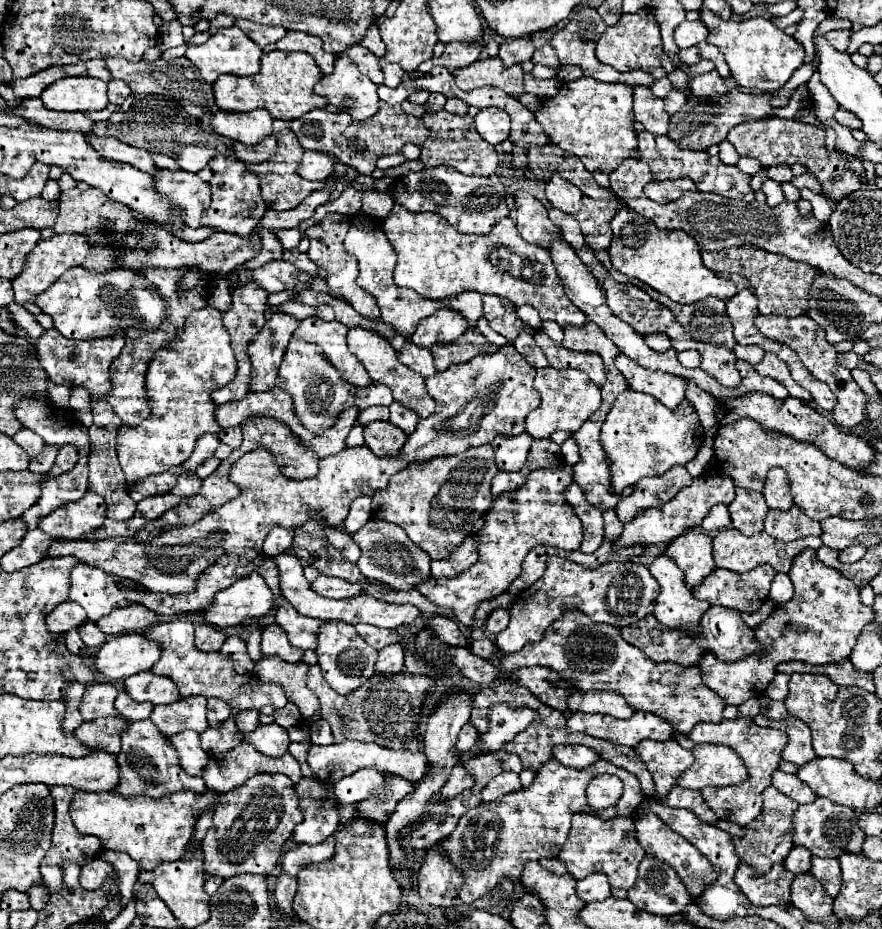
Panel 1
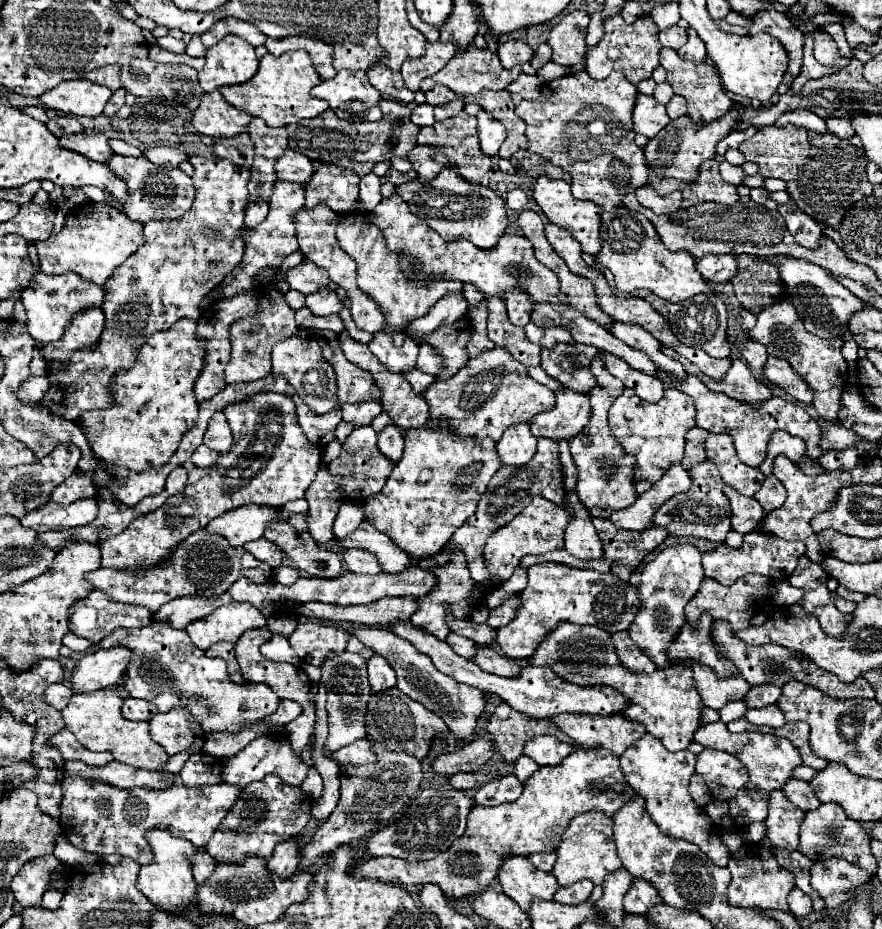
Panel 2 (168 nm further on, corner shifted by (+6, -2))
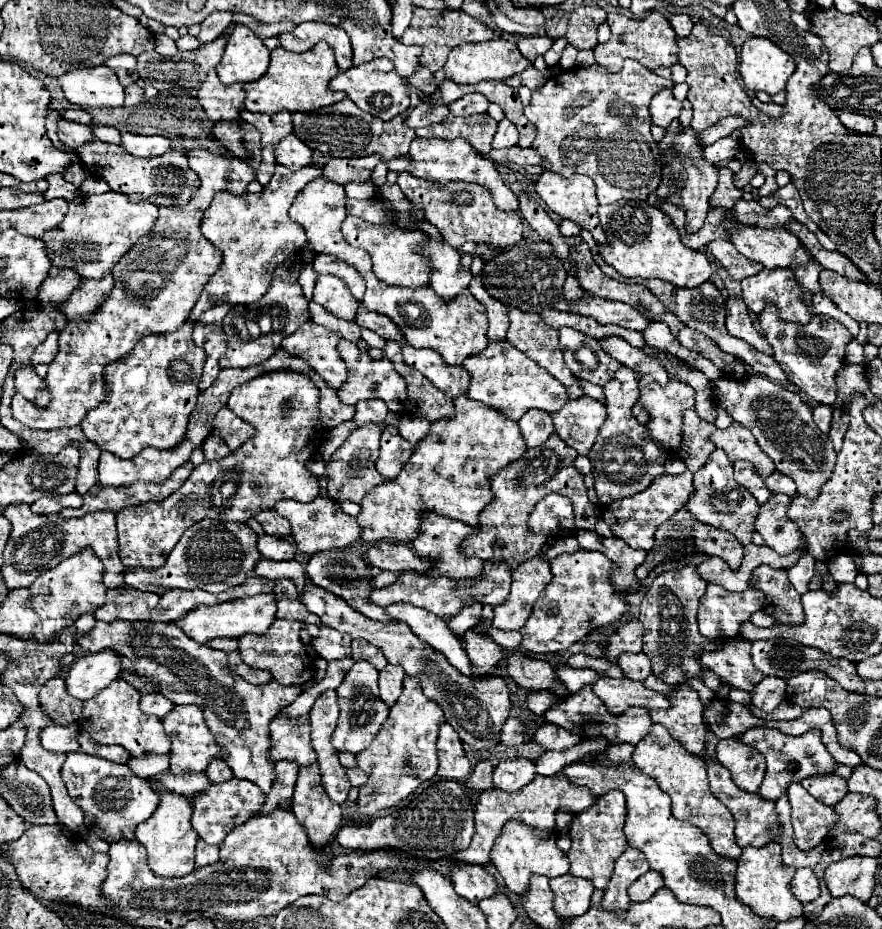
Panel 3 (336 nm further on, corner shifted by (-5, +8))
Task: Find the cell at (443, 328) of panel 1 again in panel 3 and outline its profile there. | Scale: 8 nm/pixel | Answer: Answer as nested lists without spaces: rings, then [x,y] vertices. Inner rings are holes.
[[[428,239],[420,249],[432,261],[432,277],[430,287],[444,301],[456,299],[470,285],[470,271],[460,267],[460,251],[450,247],[448,243],[436,243]]]

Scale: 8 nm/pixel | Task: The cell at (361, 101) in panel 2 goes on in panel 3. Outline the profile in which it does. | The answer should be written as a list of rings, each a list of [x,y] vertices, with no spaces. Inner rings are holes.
[[[374,59],[370,63],[356,65],[356,67],[348,69],[348,71],[342,71],[328,83],[328,87],[332,91],[344,91],[362,111],[366,111],[366,113],[370,113],[374,117],[380,117],[384,121],[392,119],[394,115],[408,109],[410,91],[412,91],[408,81],[394,73],[392,63],[388,59]]]

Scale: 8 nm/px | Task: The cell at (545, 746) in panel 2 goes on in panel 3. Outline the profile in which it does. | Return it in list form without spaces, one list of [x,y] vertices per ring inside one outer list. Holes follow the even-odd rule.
[[[546,721],[538,727],[534,741],[548,751],[568,751],[574,745],[578,745],[582,739],[576,737],[574,733],[568,733],[566,729],[560,729],[560,725],[552,725]]]

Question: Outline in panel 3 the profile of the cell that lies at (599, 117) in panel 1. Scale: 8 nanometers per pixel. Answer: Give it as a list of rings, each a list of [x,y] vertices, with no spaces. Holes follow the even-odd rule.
[[[626,59],[622,71],[608,73],[600,65],[590,67],[572,67],[568,71],[560,71],[550,77],[542,89],[532,93],[530,105],[524,107],[524,115],[536,127],[534,149],[546,159],[544,167],[562,175],[570,177],[572,173],[588,175],[596,183],[598,203],[614,203],[620,199],[646,199],[660,185],[660,153],[656,141],[650,135],[650,113],[648,105],[650,99],[662,89],[672,87],[670,79],[658,77],[648,67],[640,65],[638,61]]]

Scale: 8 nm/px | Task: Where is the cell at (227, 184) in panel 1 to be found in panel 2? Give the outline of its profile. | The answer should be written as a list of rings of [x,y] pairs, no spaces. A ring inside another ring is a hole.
[[[191,157],[189,163],[195,169],[191,175],[195,185],[195,201],[191,209],[179,219],[145,223],[145,245],[141,245],[121,267],[117,267],[117,271],[113,271],[113,275],[105,283],[105,301],[103,301],[105,327],[99,341],[93,347],[83,347],[75,351],[71,359],[67,359],[63,373],[47,373],[51,387],[41,399],[41,407],[45,407],[49,413],[75,421],[81,411],[105,409],[107,405],[113,405],[107,387],[115,371],[129,369],[133,365],[133,357],[139,351],[139,345],[143,345],[143,341],[147,341],[153,335],[153,331],[167,331],[183,317],[197,321],[201,315],[199,305],[203,297],[241,263],[245,245],[241,243],[239,227],[243,225],[245,207],[249,199],[249,191],[247,191],[249,169],[235,165],[229,159],[215,159],[215,157],[213,159]]]

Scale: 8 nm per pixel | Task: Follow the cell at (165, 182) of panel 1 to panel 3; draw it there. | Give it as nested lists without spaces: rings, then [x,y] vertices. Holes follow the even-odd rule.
[[[98,139],[90,141],[88,145],[76,149],[80,155],[80,161],[86,165],[86,169],[94,177],[102,177],[112,191],[124,193],[130,201],[152,201],[154,205],[186,205],[192,199],[192,193],[200,187],[198,175],[188,167],[188,159],[180,151],[168,151],[158,157],[132,157],[130,153],[124,153],[120,145],[102,143]]]

